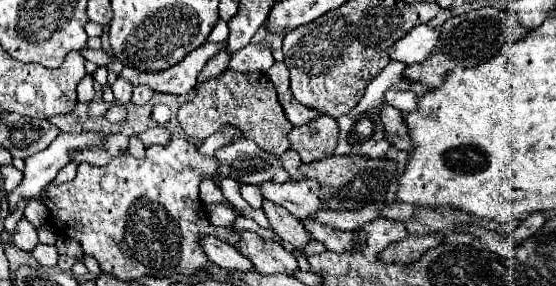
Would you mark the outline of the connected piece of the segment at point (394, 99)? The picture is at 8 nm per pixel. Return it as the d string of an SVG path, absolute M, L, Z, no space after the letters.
M390 88L384 94L384 100L390 106L394 106L394 108L398 108L402 112L412 112L416 108L416 102L418 102L418 98L416 98L416 94L412 90L394 90L394 88Z

